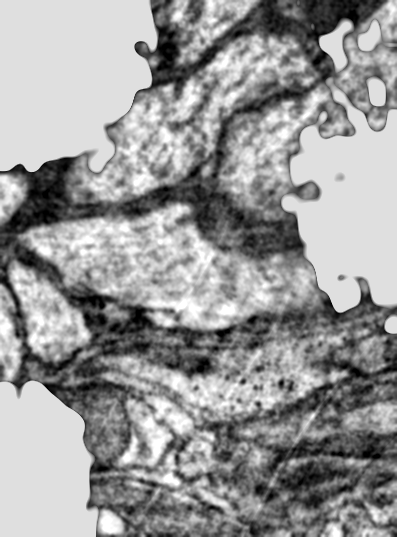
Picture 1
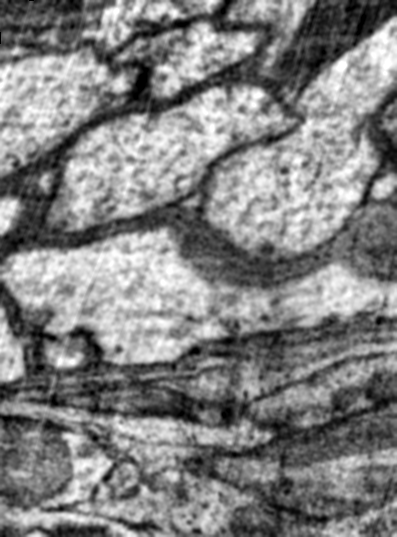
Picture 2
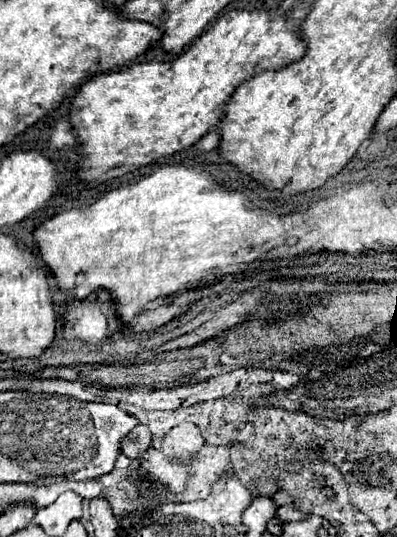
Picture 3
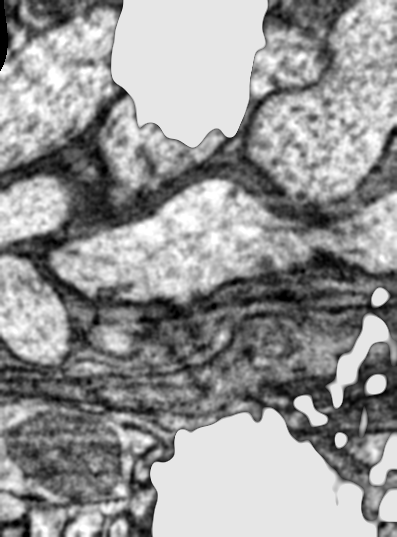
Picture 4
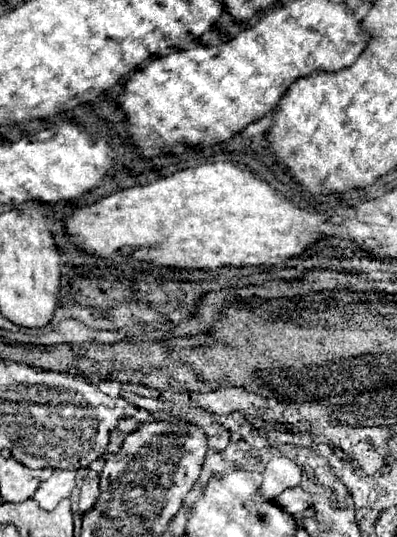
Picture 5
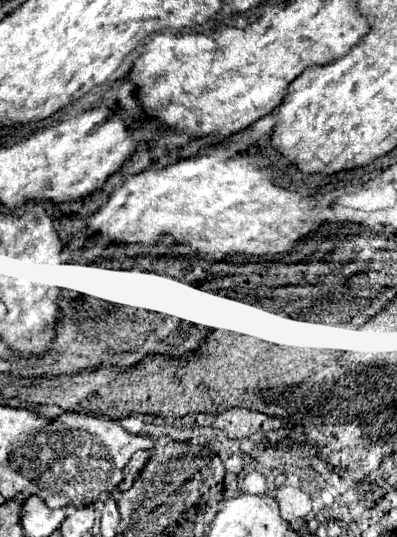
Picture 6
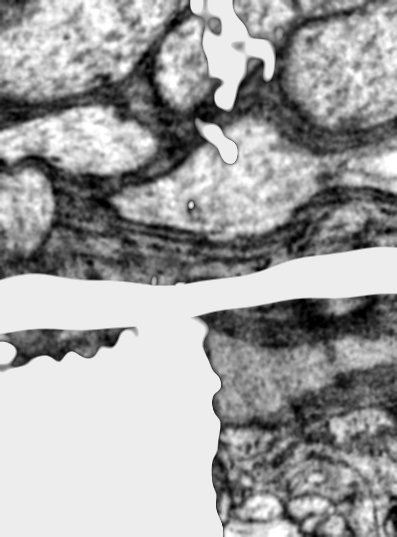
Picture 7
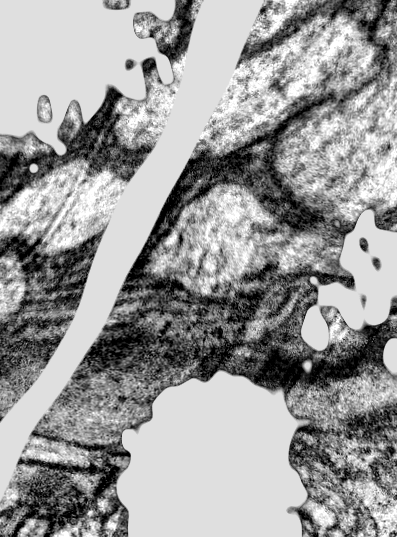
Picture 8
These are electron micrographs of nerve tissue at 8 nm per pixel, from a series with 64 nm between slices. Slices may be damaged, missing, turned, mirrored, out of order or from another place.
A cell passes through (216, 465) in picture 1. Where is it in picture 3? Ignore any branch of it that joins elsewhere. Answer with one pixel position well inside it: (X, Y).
(139, 441)

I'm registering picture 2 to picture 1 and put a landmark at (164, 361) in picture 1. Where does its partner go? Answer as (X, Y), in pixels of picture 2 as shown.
(106, 403)

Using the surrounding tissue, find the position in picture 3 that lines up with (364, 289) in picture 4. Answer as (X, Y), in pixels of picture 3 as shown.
(337, 254)

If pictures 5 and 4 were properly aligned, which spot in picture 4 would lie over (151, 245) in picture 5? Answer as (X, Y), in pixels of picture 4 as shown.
(156, 273)

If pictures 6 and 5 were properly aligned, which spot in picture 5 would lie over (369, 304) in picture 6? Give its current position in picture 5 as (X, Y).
(348, 311)

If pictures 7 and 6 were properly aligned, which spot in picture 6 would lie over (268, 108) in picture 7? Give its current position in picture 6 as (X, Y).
(270, 147)

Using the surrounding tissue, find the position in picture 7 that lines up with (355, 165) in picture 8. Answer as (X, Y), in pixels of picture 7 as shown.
(372, 59)

